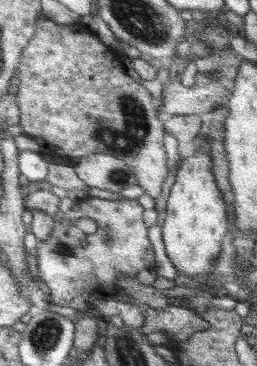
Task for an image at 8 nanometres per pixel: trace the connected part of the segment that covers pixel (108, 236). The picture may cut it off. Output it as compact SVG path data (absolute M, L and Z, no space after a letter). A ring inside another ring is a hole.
M89 196L77 200L67 212L59 210L53 216L52 233L36 248L39 280L51 292L50 303L73 308L85 316L94 310L91 302L113 301L118 296L121 291L119 278L136 277L142 270L155 268L153 248L147 240L147 226L143 224L143 209L135 199L108 200ZM79 218L95 220L97 231L85 234L75 226Z

